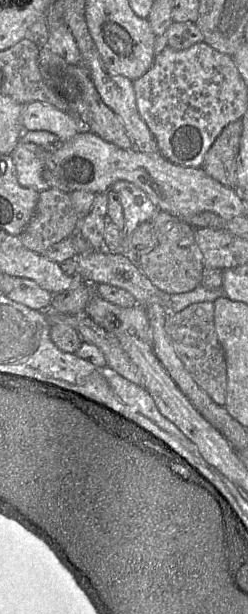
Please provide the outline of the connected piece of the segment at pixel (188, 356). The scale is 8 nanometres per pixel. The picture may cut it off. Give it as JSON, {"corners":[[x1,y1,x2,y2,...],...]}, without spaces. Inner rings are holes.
{"corners":[[199,302,175,313,167,313,165,330,174,350,195,382,219,406,226,400,227,373,223,349,214,325,213,302]]}

